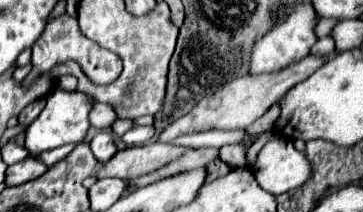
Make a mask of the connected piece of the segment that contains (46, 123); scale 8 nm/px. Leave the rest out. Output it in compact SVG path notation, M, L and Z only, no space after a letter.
M55 88L47 94L47 106L43 108L43 112L37 116L37 120L27 128L25 132L25 148L29 150L31 156L41 154L43 150L51 150L63 144L77 144L81 142L91 124L89 124L89 114L91 108L95 106L95 98L91 98L91 94L83 94L83 92L67 92L61 88Z

